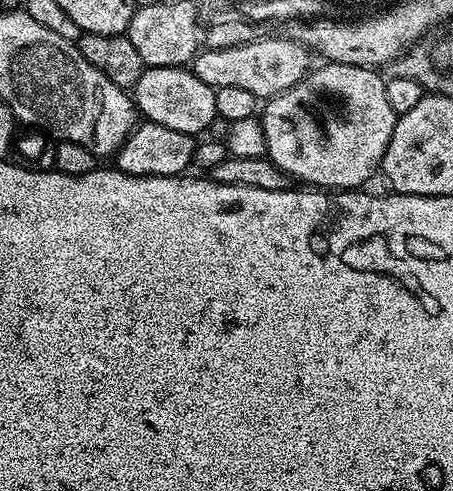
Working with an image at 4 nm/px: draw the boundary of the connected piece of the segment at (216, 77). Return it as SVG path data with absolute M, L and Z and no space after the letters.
M295 37L258 39L256 42L246 43L243 46L222 48L221 50L201 49L190 63L190 69L217 91L245 90L259 100L267 100L278 96L283 90L294 88L309 73L309 47L296 41Z

